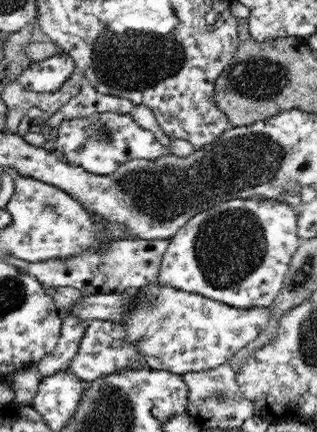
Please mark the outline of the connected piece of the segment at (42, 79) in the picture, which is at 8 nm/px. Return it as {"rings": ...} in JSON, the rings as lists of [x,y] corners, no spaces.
{"rings":[[[62,50],[47,59],[31,62],[16,81],[31,92],[55,92],[69,80],[76,69],[73,58]]]}

